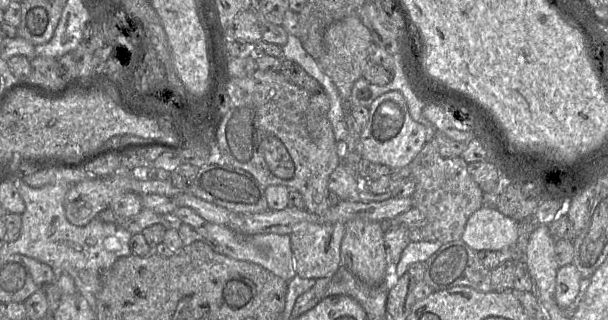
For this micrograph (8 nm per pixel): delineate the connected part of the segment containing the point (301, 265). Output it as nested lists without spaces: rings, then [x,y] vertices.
[[[300,222],[290,234],[296,274],[305,279],[331,277],[342,265],[341,242],[345,233],[343,223],[316,224]]]

